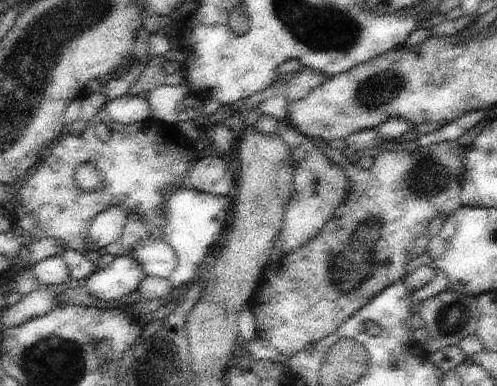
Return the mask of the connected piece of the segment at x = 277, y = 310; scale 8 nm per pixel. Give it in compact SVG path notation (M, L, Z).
M443 141L434 145L421 143L414 152L408 152L408 150L398 147L395 150L380 152L375 163L368 170L361 170L358 166L351 164L341 151L328 147L324 154L331 162L334 162L345 171L346 177L350 182L349 193L344 204L336 210L335 216L311 242L309 241L295 252L284 253L278 258L278 261L270 261L266 264L266 269L260 278L258 286L256 286L256 291L250 296L247 303L255 317L258 338L288 358L295 356L304 348L310 347L313 343L319 342L325 337L332 335L336 330L339 330L339 327L346 323L346 320L349 320L356 312L359 312L368 302L371 302L384 290L393 286L398 280L401 280L406 275L404 267L412 260L410 259L410 252L414 249L416 240L422 234L425 234L426 229L430 226L430 222L441 213L445 213L447 217L450 217L463 206L461 202L461 183L465 174L467 160L465 148L456 141Z

